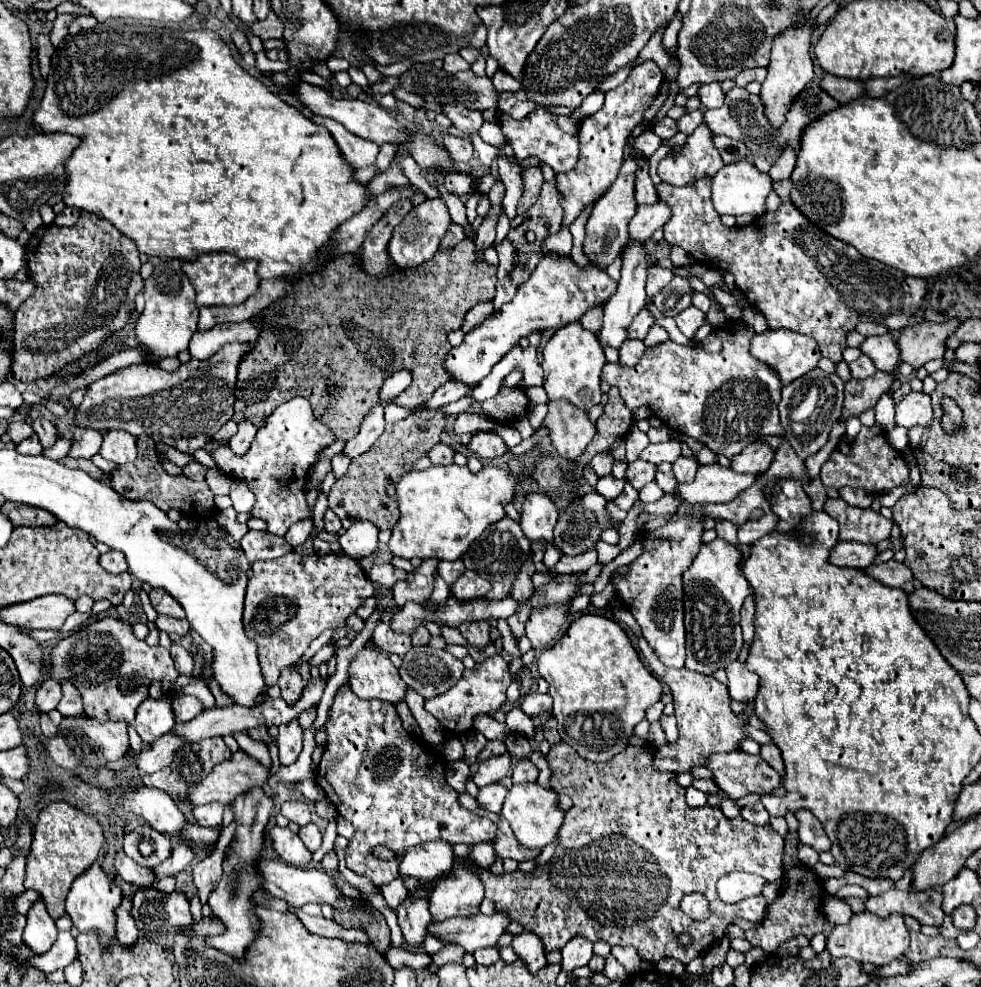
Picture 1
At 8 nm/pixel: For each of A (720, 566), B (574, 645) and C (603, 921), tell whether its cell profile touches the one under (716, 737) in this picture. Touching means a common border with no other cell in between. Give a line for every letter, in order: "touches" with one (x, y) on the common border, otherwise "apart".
A: touches (697, 671)
B: touches (648, 668)
C: touches (658, 769)

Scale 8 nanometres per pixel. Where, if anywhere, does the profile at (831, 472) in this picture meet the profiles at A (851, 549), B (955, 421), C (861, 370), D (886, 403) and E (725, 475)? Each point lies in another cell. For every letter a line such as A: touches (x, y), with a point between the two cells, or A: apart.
A: apart
B: apart
C: apart
D: touches (880, 426)
E: apart

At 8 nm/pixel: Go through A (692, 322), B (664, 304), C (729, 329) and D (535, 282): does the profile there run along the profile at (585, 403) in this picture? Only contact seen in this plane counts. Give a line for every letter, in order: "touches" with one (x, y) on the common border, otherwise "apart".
A: apart
B: apart
C: touches (601, 371)
D: touches (568, 323)

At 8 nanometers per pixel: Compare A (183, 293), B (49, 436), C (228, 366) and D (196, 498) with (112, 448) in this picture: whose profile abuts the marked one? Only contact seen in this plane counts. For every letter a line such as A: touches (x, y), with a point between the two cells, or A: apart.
A: apart
B: apart
C: touches (121, 429)
D: touches (136, 455)

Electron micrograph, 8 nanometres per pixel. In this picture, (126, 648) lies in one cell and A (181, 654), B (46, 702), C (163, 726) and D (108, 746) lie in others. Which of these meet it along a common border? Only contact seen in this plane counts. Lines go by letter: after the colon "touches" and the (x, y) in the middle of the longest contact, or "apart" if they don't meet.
A: touches (173, 662)
B: touches (53, 679)
C: touches (137, 708)
D: touches (107, 720)

